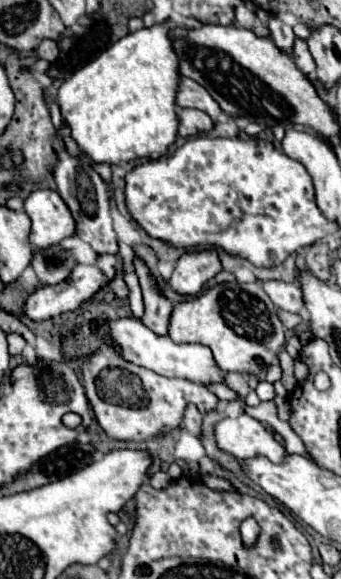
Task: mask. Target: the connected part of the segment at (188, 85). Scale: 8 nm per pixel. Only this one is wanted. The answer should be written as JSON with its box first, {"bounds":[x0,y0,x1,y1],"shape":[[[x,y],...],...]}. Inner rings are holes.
{"bounds":[176,78,222,118],"shape":[[[182,78],[176,100],[178,100],[180,108],[198,108],[198,110],[210,114],[212,118],[218,118],[222,114],[222,108],[218,108],[218,104],[214,104],[214,98],[210,96],[210,92],[206,92],[206,88],[202,88],[202,84],[198,84],[190,78]]]}

